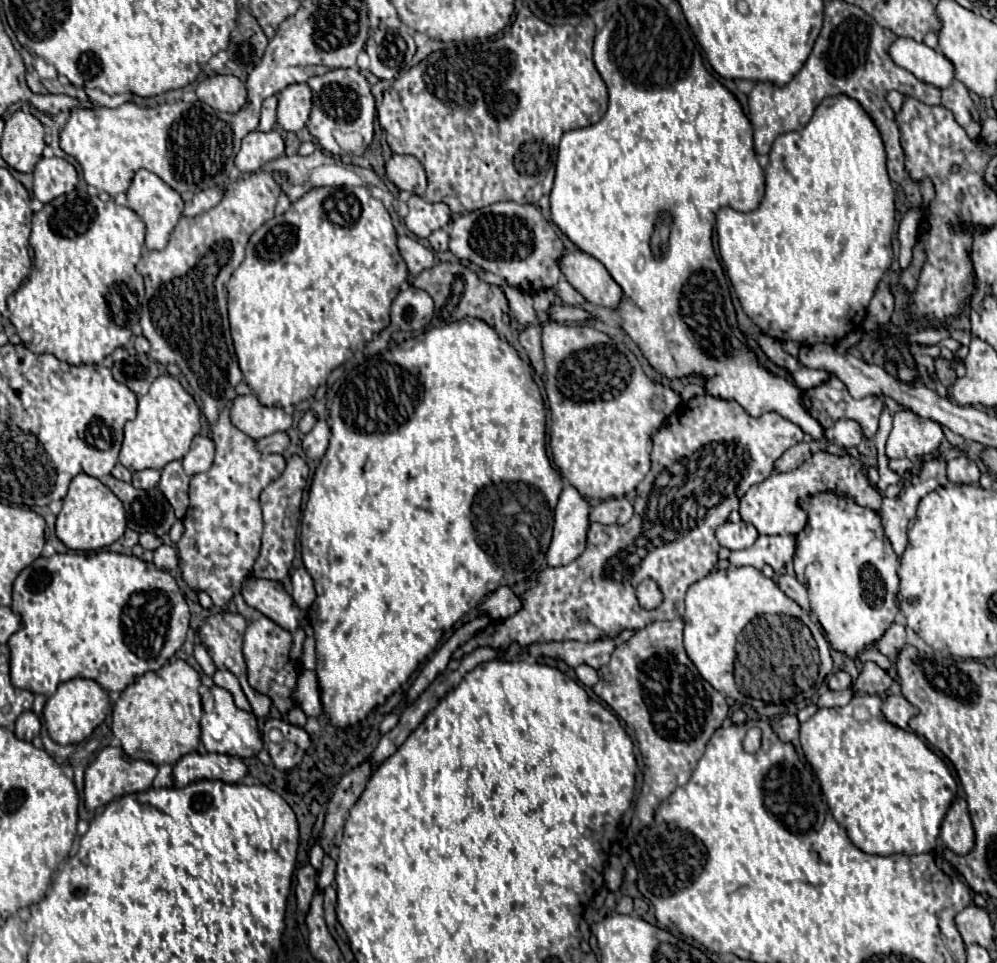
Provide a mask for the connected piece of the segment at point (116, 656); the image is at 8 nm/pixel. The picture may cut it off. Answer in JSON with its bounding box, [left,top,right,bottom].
[8,550,190,696]

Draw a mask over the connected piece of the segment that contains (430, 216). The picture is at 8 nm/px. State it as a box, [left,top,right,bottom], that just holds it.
[404,196,450,238]

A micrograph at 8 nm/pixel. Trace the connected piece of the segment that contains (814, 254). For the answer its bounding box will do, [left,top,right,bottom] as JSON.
[716,96,896,344]

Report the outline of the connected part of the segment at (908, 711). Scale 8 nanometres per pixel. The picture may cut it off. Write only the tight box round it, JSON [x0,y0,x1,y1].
[882,694,918,728]

